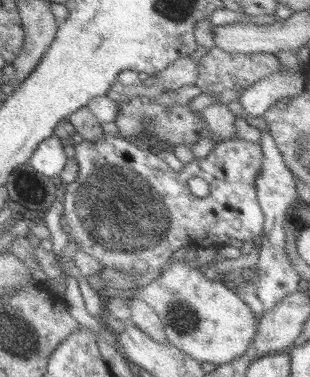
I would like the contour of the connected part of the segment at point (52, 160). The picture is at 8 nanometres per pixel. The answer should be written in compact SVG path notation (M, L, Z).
M52 135L43 139L29 155L27 164L34 171L39 171L46 177L58 175L64 167L67 157L62 152L62 143L57 137Z

